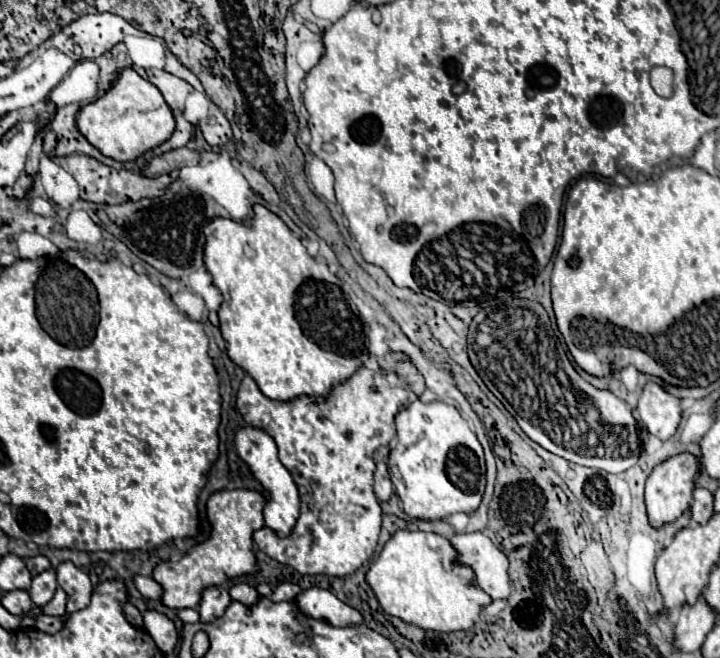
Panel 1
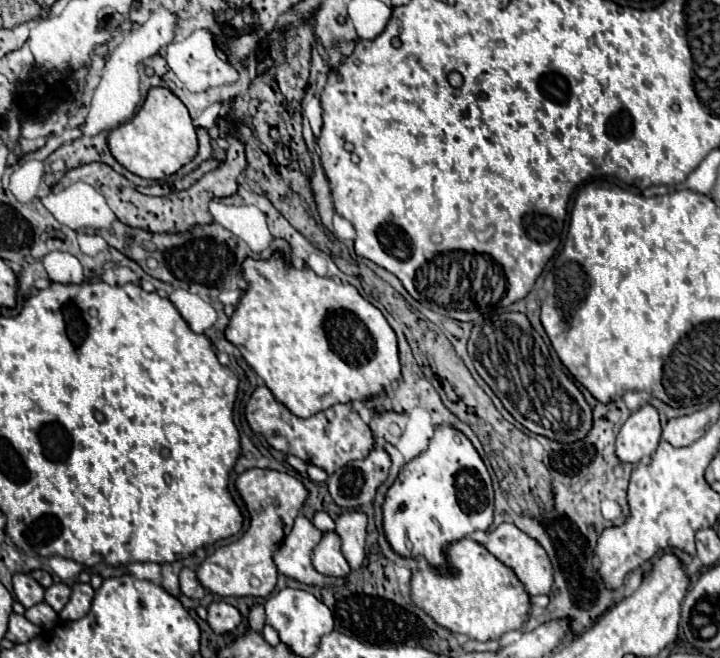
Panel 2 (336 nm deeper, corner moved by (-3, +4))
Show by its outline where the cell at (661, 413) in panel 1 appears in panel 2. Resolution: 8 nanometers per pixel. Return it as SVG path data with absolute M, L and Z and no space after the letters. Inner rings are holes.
M644 405L628 417L616 437L616 455L622 463L638 463L650 457L660 441L660 419L652 405Z

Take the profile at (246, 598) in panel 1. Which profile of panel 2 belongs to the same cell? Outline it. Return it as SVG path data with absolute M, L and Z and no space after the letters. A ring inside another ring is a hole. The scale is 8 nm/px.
M254 605L254 607L250 609L248 621L250 621L250 629L252 629L252 631L262 633L262 629L264 629L264 613L262 613L262 605Z

